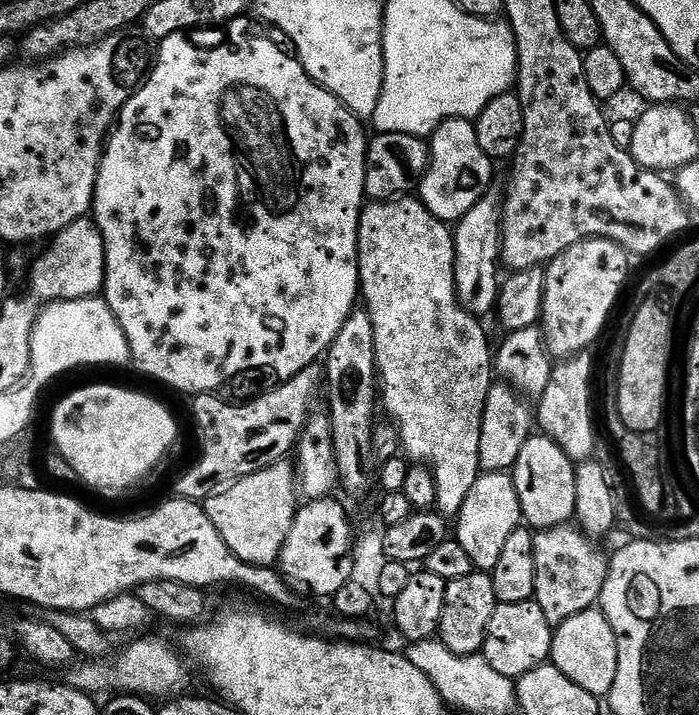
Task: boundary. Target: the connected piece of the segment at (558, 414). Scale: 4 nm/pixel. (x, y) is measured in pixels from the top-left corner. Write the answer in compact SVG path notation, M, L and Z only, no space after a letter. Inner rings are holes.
M581 354L557 363L552 369L552 377L546 390L538 398L538 424L543 435L549 436L563 452L574 462L588 462L593 459L592 451L596 448L596 424L592 421L592 388L588 383L592 380L592 360L588 354Z

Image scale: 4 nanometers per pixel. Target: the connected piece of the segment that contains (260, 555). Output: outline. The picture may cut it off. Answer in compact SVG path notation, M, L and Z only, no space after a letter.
M277 462L271 464L268 468L258 470L249 476L243 476L240 480L231 481L227 486L221 487L212 493L207 500L203 501L202 507L214 522L214 530L222 534L222 542L230 546L230 550L242 562L255 564L258 568L266 568L275 565L280 558L280 551L286 542L286 528L290 528L294 518L290 514L297 514L298 503L296 504L296 492L298 496L298 472L295 467L292 468L288 462Z

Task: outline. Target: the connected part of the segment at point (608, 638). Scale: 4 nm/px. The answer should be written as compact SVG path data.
M599 607L582 610L582 614L574 614L574 618L566 618L566 622L555 625L550 662L562 670L570 682L582 686L586 694L607 698L612 693L614 678L618 674L618 642L610 622Z

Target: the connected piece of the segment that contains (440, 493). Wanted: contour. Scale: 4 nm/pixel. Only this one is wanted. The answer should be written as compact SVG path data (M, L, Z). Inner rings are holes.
M393 198L383 202L372 202L360 213L360 296L368 305L366 311L374 326L374 350L376 367L382 381L382 404L388 407L391 419L400 430L400 443L403 451L413 461L430 465L436 478L436 503L445 517L455 518L460 515L462 502L470 494L470 486L482 474L478 458L478 442L482 442L482 418L486 410L486 398L494 383L494 348L488 345L488 336L477 317L471 316L456 301L456 242L454 232L445 221L438 217L419 198Z

